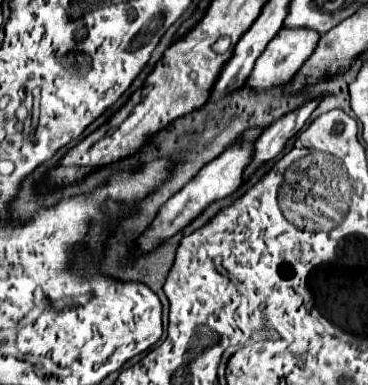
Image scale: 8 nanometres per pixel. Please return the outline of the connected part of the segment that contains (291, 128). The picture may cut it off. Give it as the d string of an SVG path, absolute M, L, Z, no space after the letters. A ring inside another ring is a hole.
M321 97L315 99L307 99L303 105L299 105L295 111L285 113L283 117L279 117L271 127L267 127L263 131L263 135L257 139L257 149L255 149L255 157L253 163L245 169L243 173L243 181L265 161L277 157L281 153L281 149L285 147L285 143L305 125L305 121L311 117L311 113L317 109Z

